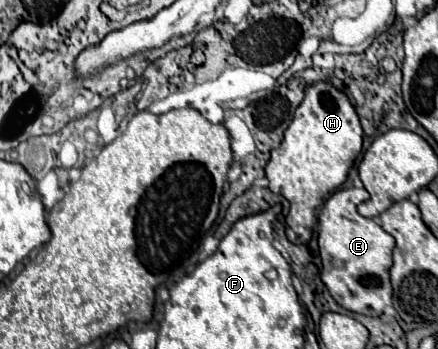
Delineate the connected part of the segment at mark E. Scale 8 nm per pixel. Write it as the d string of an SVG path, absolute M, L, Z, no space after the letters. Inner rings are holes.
M338 189L320 209L318 245L322 262L322 283L338 305L352 313L380 317L384 307L392 303L390 267L394 239L374 219L362 217L356 207L368 199L366 189Z

